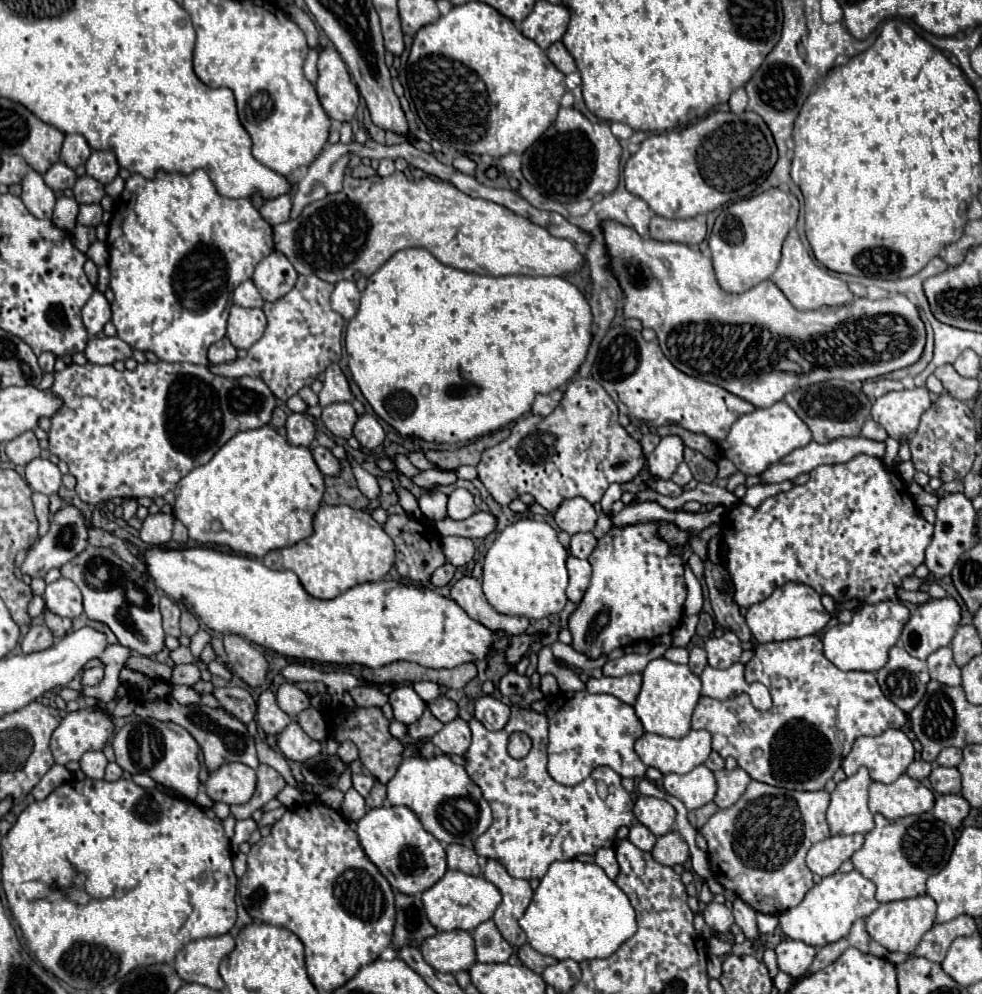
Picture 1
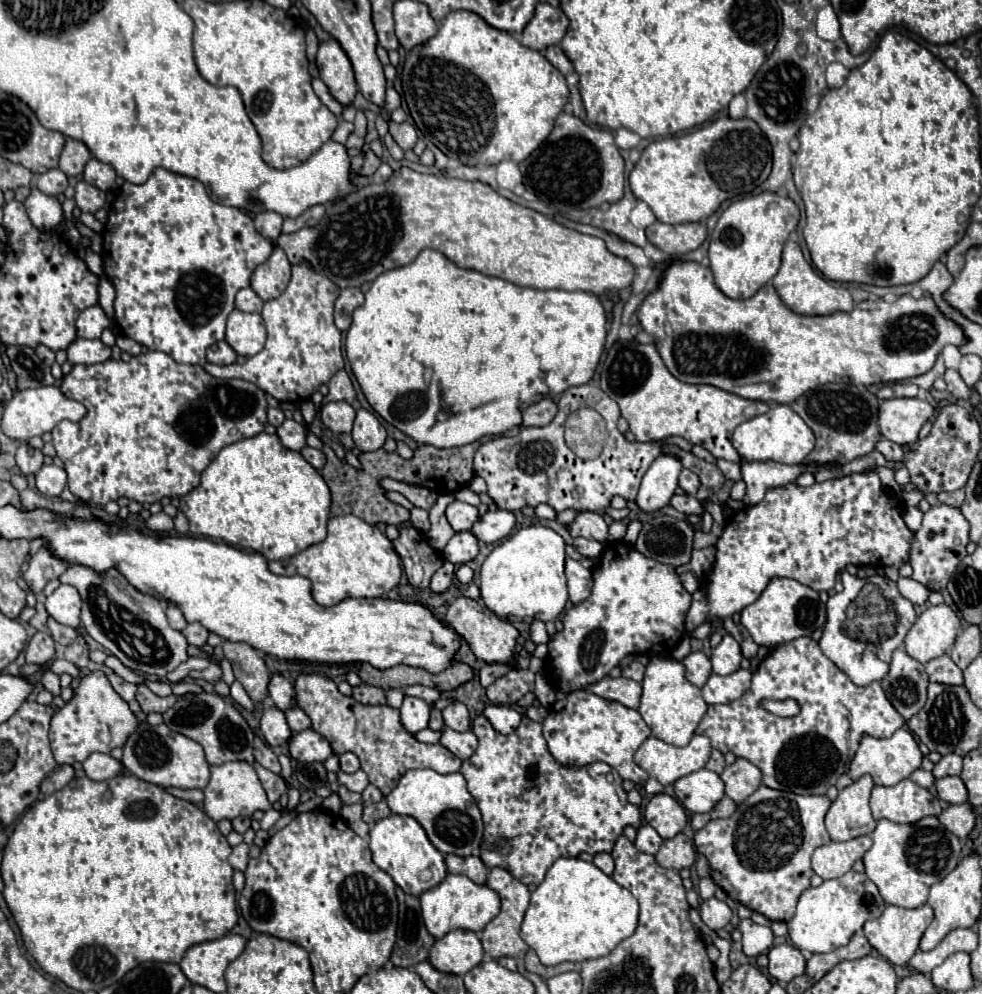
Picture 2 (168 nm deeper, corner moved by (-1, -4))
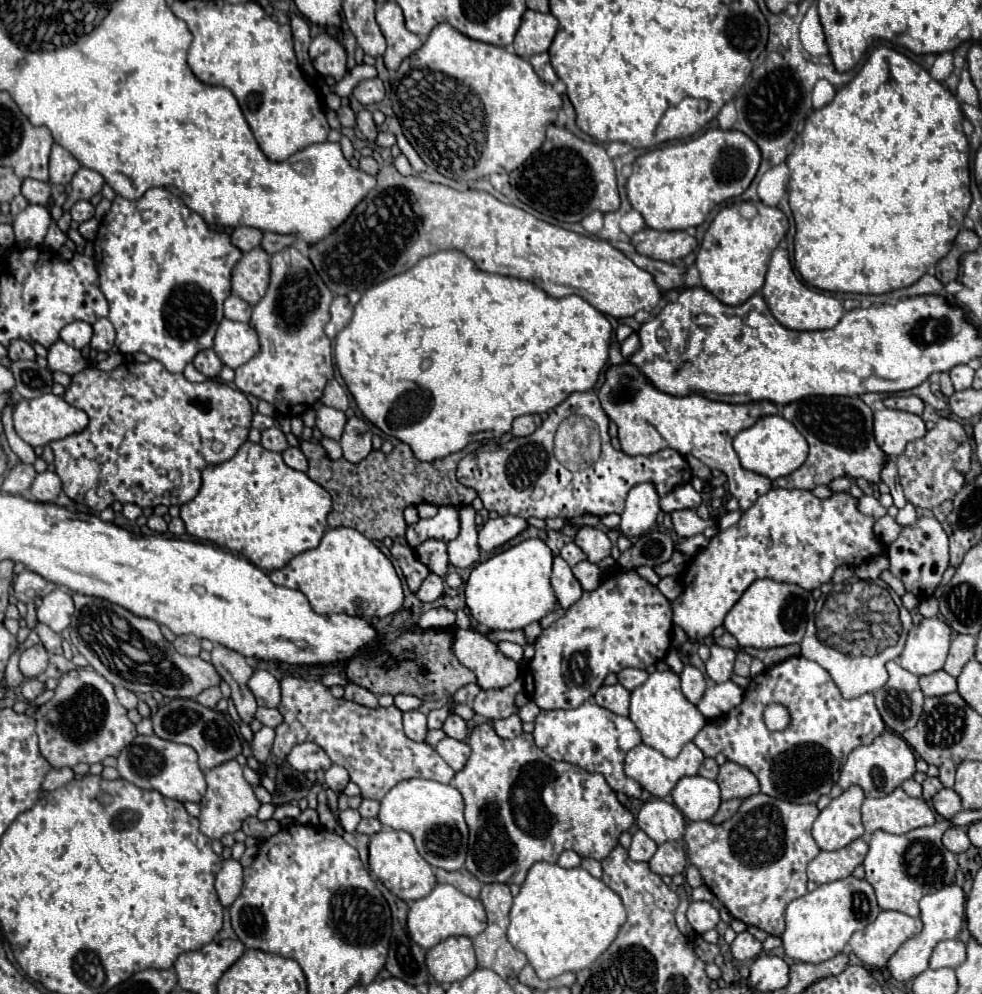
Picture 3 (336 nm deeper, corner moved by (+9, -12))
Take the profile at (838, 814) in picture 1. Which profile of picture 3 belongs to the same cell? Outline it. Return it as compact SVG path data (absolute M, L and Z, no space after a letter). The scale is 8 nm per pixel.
M853 785L843 791L837 799L833 799L813 823L813 839L817 841L819 849L837 851L851 841L863 837L863 823L861 823L861 805L865 795L861 787Z

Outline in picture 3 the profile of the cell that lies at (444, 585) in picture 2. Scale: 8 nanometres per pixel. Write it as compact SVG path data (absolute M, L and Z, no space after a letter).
M431 573L431 575L423 581L423 585L419 587L417 597L419 597L419 601L423 601L423 603L431 603L431 601L437 601L437 599L443 595L443 589L445 589L443 577Z

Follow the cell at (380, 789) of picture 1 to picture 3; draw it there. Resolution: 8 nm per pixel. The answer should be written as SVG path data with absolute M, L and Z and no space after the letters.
M361 819L359 825L357 825L357 831L359 833L365 833L365 835L375 835L383 829L381 821L379 819Z

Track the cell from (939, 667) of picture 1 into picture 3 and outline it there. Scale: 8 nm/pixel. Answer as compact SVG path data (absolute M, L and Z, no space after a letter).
M935 671L931 675L921 677L921 691L925 693L925 697L941 697L947 693L957 691L957 681L955 677L951 677L945 671Z

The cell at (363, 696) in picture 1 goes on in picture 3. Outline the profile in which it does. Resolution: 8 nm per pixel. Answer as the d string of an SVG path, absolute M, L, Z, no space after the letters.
M347 683L347 687L345 687L345 699L355 701L355 703L365 705L365 707L377 707L379 705L377 703L377 697L369 689L357 687L355 683Z

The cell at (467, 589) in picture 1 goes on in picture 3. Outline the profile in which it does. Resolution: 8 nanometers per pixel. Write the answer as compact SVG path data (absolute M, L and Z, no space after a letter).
M453 627L453 631L453 651L459 663L477 675L477 685L481 689L501 689L517 679L517 663L505 657L495 643L477 631L459 627Z

